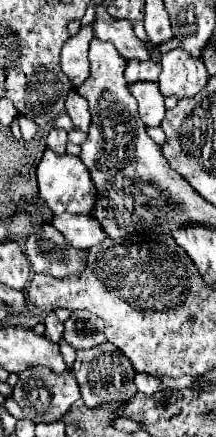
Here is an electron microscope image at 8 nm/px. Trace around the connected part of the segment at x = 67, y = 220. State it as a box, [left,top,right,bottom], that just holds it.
[52,213,106,249]

